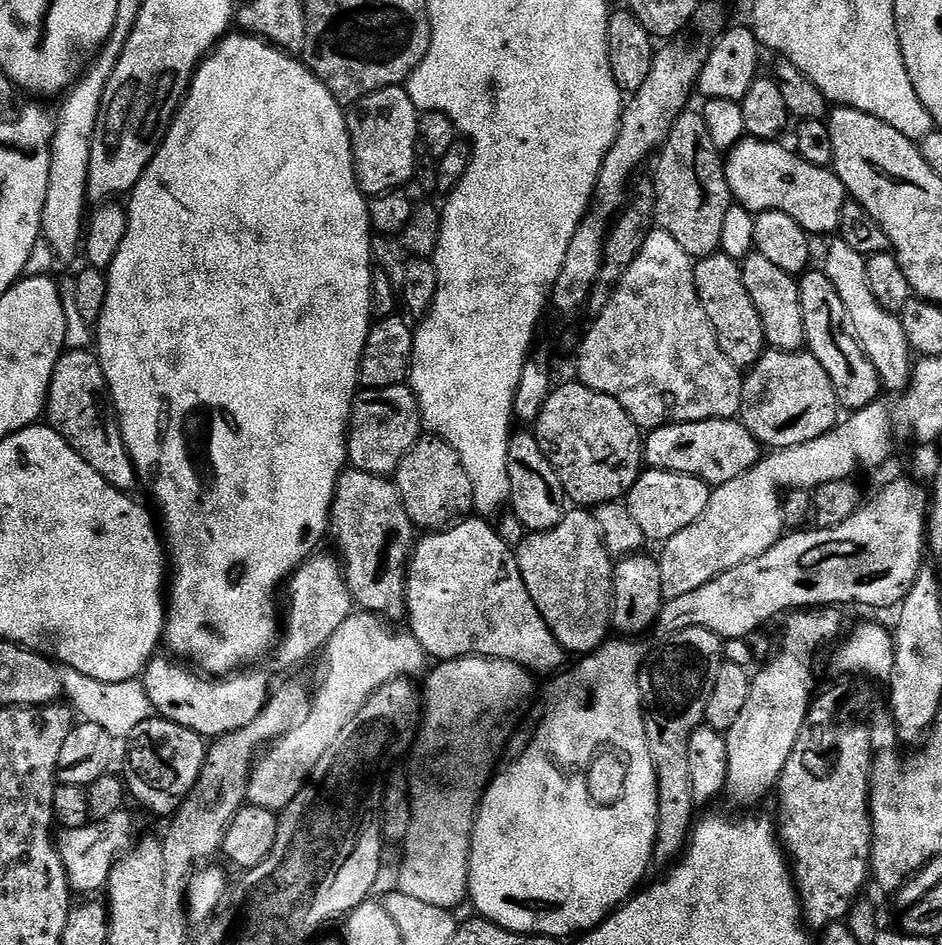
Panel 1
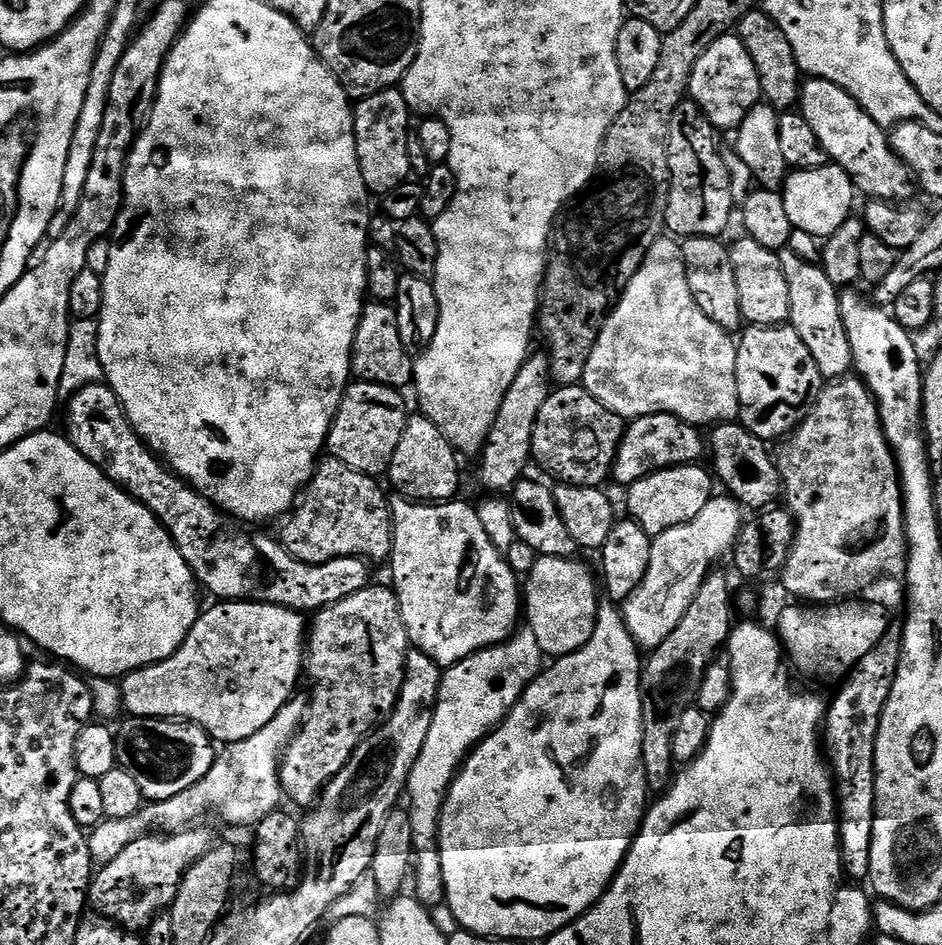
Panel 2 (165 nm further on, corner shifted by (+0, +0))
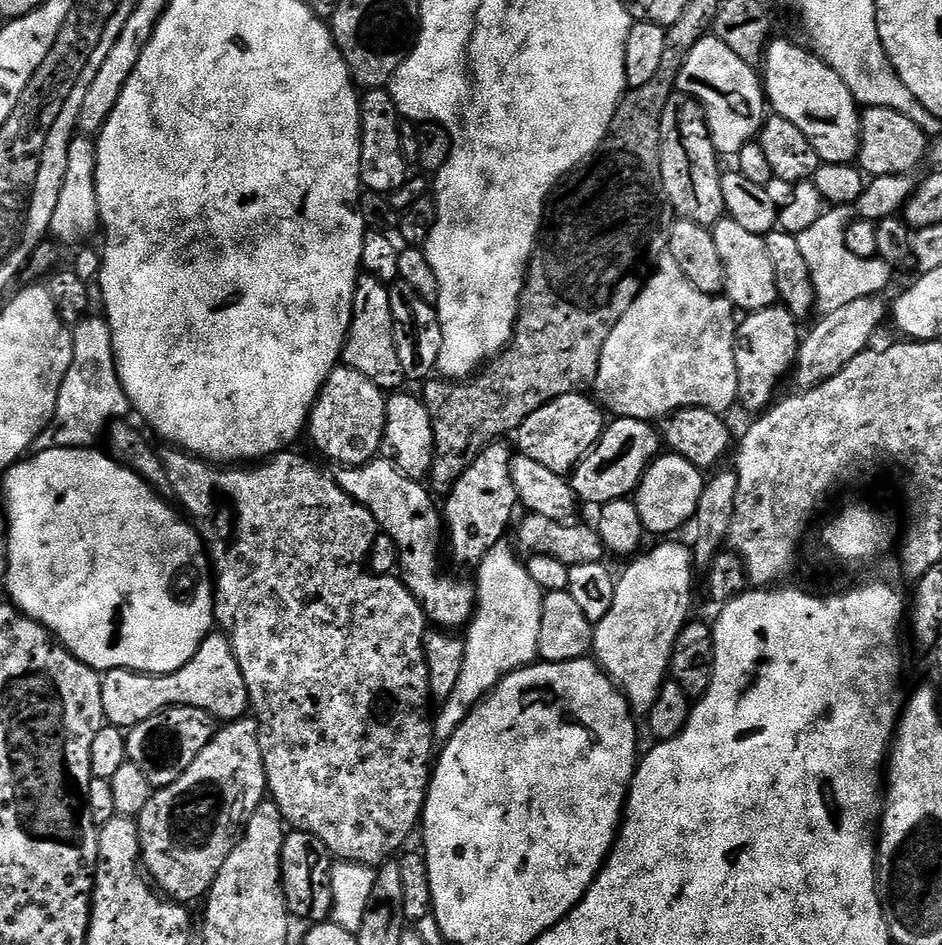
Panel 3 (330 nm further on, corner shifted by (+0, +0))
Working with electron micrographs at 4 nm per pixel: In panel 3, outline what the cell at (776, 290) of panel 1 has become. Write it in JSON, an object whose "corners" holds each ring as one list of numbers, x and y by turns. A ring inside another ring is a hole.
{"corners":[[727,218,717,220,711,229,714,247,722,258,726,272,723,295,732,303,733,309,747,314,777,304,780,299,778,278,774,278,774,262,770,262,764,237,750,234,750,230,745,230,738,222]]}

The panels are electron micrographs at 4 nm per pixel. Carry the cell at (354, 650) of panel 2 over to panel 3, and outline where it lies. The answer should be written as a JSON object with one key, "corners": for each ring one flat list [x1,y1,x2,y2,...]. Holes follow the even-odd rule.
{"corners":[[175,446,165,449,162,459,164,469,168,471,170,490,180,499,179,507,186,513,196,531,202,534,210,549,210,564,214,569,215,623,219,627,220,624,224,628,232,627,232,652,236,655,240,673,248,687,248,699,254,712,256,708,254,716,259,726,259,745,271,799,280,807,285,821,295,831,322,838,333,857,373,866,389,863,395,857,392,855,411,838,412,831,415,828,417,831,421,823,424,800,428,797,428,782,432,779,434,757,438,748,435,748,437,745,434,743,433,721,427,720,428,704,432,700,429,668,424,661,428,619,424,608,414,598,411,589,405,586,403,579,394,574,378,576,370,572,367,564,378,535,374,514,370,514,370,510,366,510,366,506,362,506,354,498,350,498,350,494,342,490,331,471,323,472,306,457,295,456,295,451,292,450,277,452,274,458,255,466,217,466]]}

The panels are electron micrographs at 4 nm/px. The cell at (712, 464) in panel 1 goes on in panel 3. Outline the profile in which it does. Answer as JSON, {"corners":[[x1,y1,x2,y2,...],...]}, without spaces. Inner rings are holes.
{"corners":[[625,416,613,419,605,427,590,455,571,473,570,479,577,501,584,503,585,500,588,504,599,506,631,497,640,487,640,479,661,452,662,436,655,423]]}

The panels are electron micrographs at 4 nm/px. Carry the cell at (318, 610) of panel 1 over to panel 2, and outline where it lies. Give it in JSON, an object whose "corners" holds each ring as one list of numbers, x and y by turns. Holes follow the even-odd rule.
{"corners":[[226,600,223,602,213,603,213,608,205,607,198,619,194,622,194,626,190,630,190,634,184,639,182,642,182,646,175,652,170,658,166,658,165,660,158,661,157,664,148,664,145,668,137,668,136,671,128,673,127,676,123,677,122,680,122,689,123,689,123,698,124,698,124,708,129,712,132,711,131,715,136,718,159,718,161,720,179,720,181,722,187,722,190,724,197,724,199,728,204,729,205,732,208,733,209,736,212,737,213,741,219,742,221,745,227,746,233,744,234,742,238,742,239,740,245,740,246,738,250,738,254,734,258,734,258,730,262,730,265,728,268,723,273,720,273,718,281,712,282,709,286,707,289,700,293,699,294,693,292,692,296,688,296,683,300,680,300,674,302,678,302,673,306,668,306,622,304,626,304,620,306,620,305,613,295,612,294,610,290,610,286,606,282,606,281,604,259,604,258,602,254,602,253,600]]}

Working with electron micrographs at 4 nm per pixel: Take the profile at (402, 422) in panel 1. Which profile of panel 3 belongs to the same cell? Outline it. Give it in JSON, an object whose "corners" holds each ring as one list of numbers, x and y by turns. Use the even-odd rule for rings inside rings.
{"corners":[[338,366,326,378,320,397,308,416,306,436,322,455,337,460,337,465,369,464,381,455,384,446,387,405,385,393,374,386,370,378,353,368]]}

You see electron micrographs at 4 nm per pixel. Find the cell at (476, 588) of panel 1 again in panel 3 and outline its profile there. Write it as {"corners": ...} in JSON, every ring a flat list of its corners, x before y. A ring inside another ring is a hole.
{"corners":[[377,458,369,464,344,466,339,471,335,473,335,477,342,490,346,490,350,498,354,498,362,506,366,506,370,514,374,514,376,527,383,535,398,542,399,575,424,608,427,619,444,630,463,629,476,611,477,587,475,583,468,581,467,584,464,580,444,576,443,570,440,569,440,544,442,548,446,540,446,524,438,504,432,501,433,493,427,487,424,489,425,485,421,481,406,478,406,474,398,471,387,458],[435,580,440,580,440,592,423,592,417,588,419,584,432,584]]}

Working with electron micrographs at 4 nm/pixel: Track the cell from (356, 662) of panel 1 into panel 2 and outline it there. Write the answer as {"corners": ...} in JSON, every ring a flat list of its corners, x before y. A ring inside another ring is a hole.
{"corners":[[299,698,289,700,286,707,265,728,258,730,258,734,227,745,217,755,214,766,210,766,210,774,190,786,190,790,182,790,182,794,169,800,149,803,138,814,134,814,134,818,104,819,97,828,91,829,88,836,88,849,93,861,100,866,114,862,114,858,118,858,118,854,122,854,130,842,155,833,157,829,164,834,183,832,203,821,200,819,207,812,221,816,228,824,260,824,262,818,281,807,281,757,297,736,305,717,305,701]]}

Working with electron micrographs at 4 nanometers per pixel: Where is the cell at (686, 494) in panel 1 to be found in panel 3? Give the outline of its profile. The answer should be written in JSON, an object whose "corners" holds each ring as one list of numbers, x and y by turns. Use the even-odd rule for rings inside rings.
{"corners":[[675,454,657,456,640,479,640,487,634,493,645,533,652,535,653,532,660,536,656,538,668,538,671,532,678,531,683,524,684,527,691,525,694,510,698,510,698,498,702,498,705,479,705,473,686,462,686,458]]}

